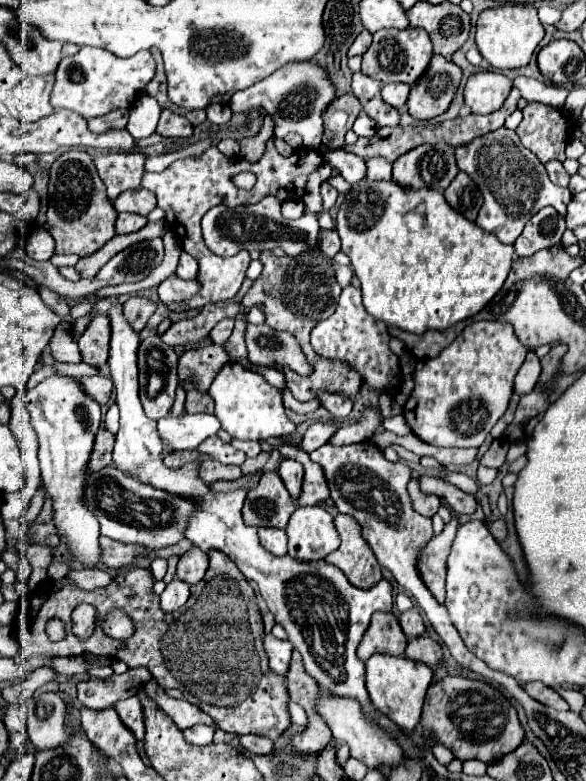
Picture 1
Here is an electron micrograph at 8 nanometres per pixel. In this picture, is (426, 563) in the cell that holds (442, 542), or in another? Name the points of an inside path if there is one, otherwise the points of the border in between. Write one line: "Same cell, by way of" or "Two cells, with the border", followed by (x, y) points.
Same cell, by way of (439, 556)

